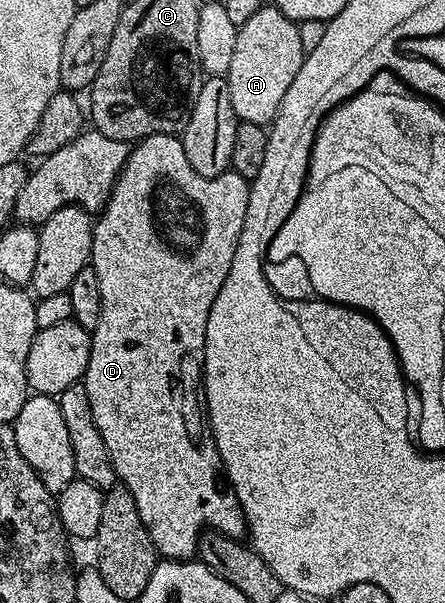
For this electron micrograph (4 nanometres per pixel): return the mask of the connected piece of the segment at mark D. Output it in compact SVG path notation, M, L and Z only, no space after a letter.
M155 134L149 138L141 138L131 147L116 187L112 189L103 210L99 211L92 228L90 264L94 272L98 272L98 288L102 292L102 316L90 331L90 360L86 364L82 381L86 396L90 396L90 412L94 412L94 424L98 424L98 432L102 432L102 441L106 444L106 452L110 452L117 479L127 488L130 496L134 496L134 504L138 504L138 516L142 516L142 524L146 524L146 532L150 532L150 540L156 546L157 555L164 560L191 559L197 553L200 536L205 530L215 530L218 534L237 540L248 534L244 510L228 484L216 442L206 433L206 410L202 405L202 367L206 320L210 320L210 307L214 305L214 296L218 296L218 291L222 289L222 283L230 272L230 264L234 261L234 248L238 248L238 236L242 236L242 220L246 220L249 185L249 179L235 172L220 174L217 178L198 176L198 172L190 168L190 160L186 160L186 148L177 135Z

